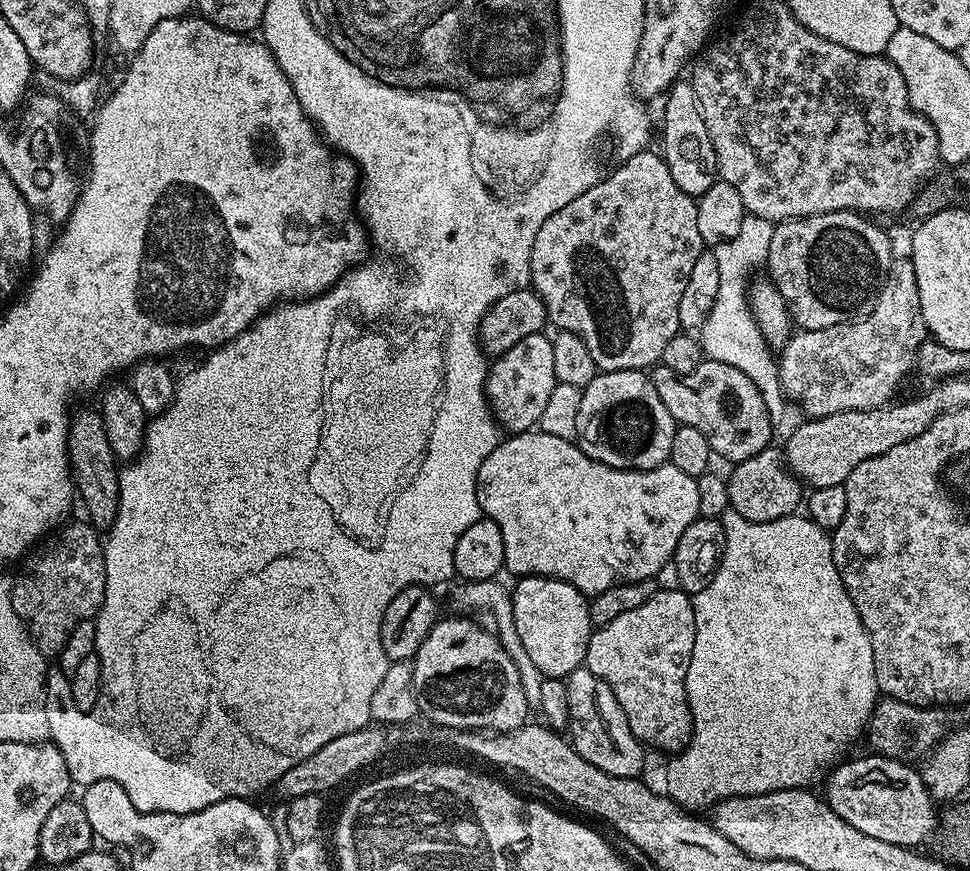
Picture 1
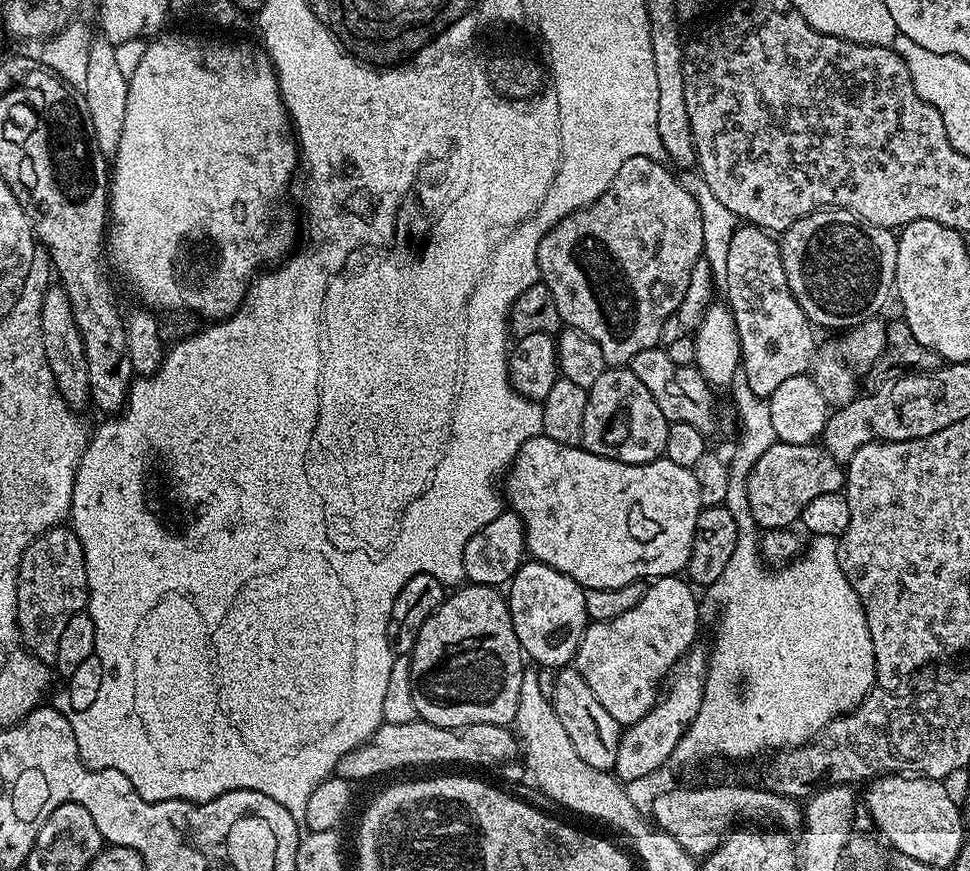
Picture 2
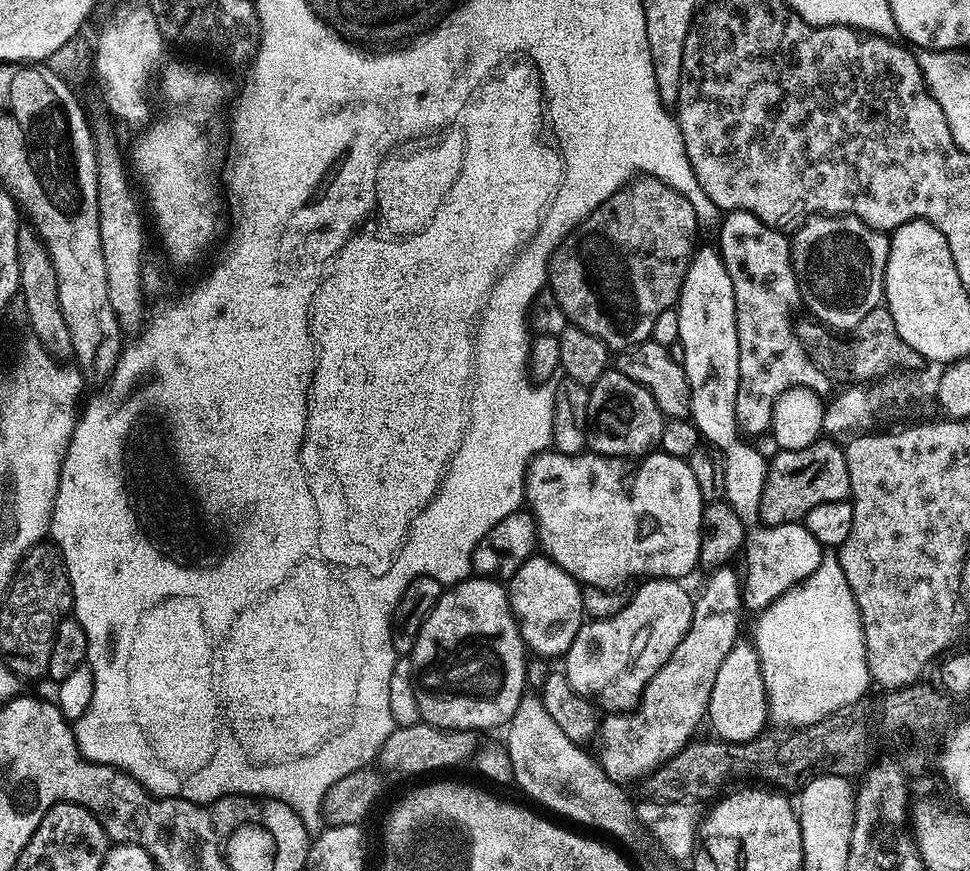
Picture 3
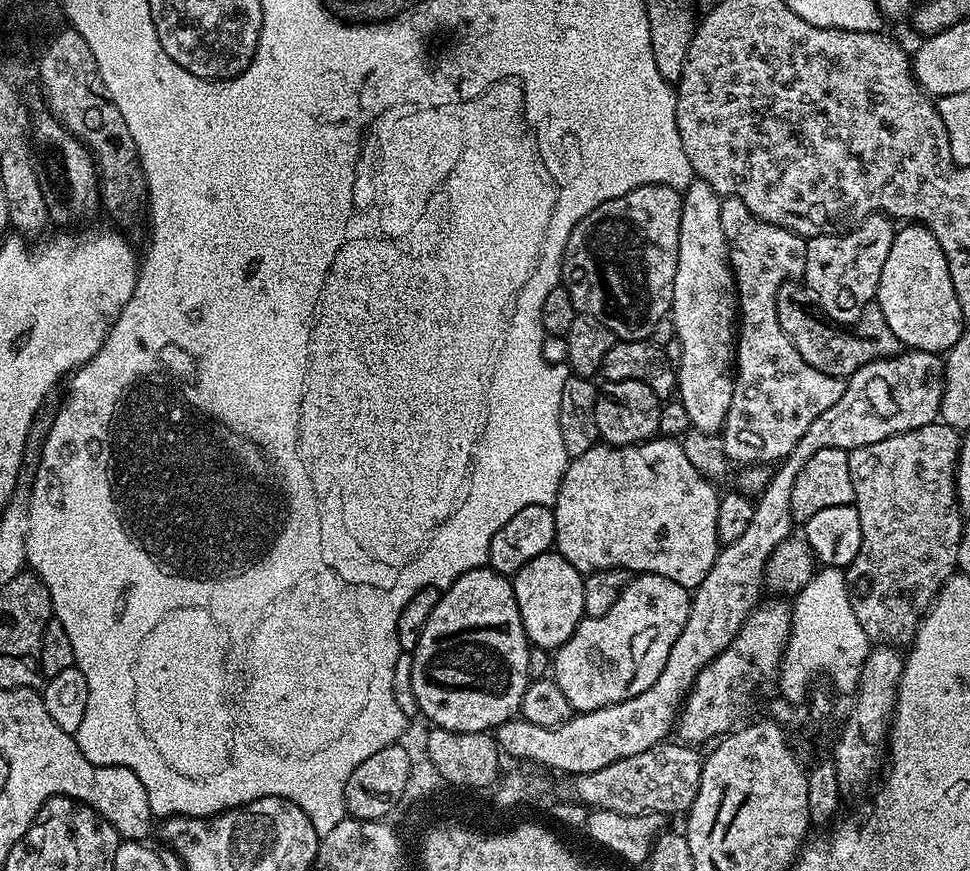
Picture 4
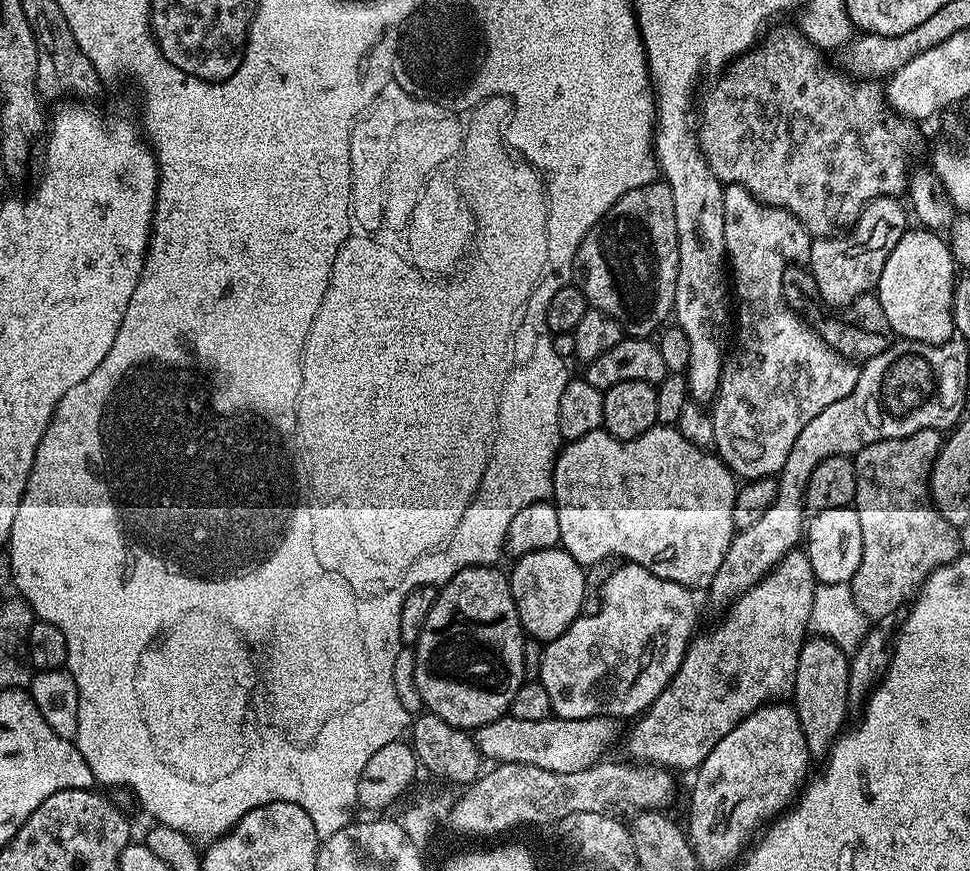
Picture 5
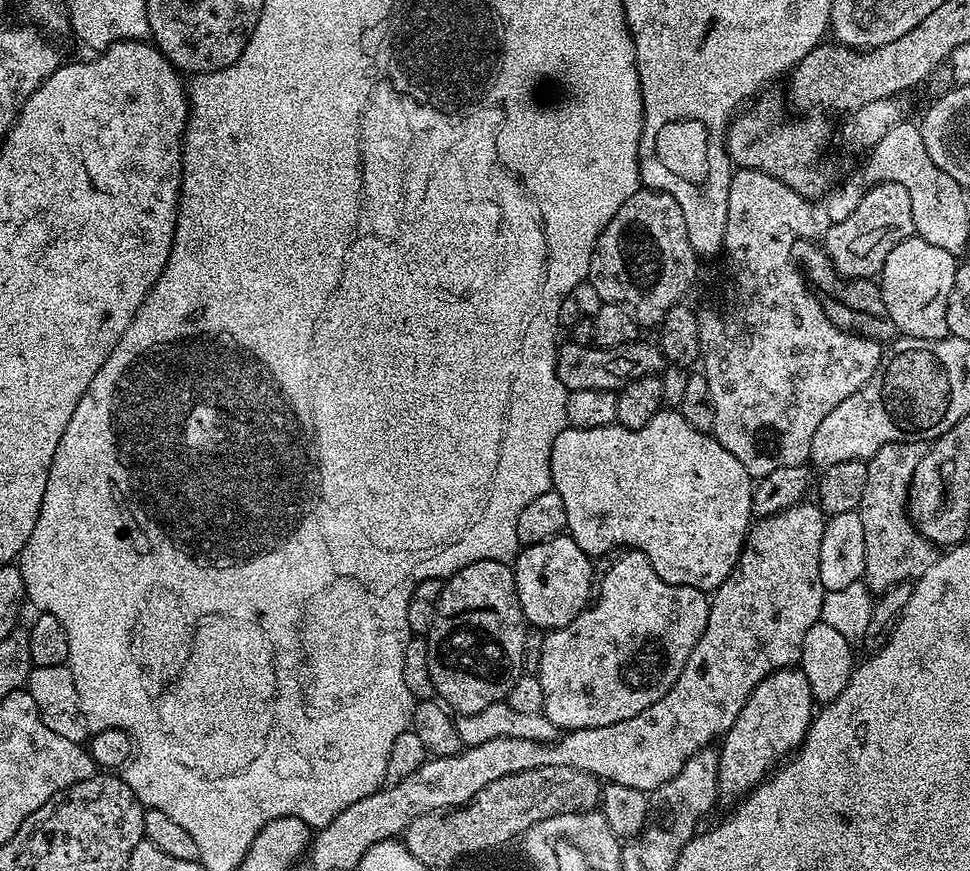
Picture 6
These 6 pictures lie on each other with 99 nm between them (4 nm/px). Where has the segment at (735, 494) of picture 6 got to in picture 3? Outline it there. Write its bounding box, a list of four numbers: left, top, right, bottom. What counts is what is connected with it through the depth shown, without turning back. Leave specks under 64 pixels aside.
[526,450,706,588]

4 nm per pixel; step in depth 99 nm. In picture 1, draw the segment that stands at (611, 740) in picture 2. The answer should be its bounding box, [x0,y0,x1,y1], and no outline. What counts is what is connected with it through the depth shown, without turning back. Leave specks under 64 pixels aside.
[566,666,645,778]

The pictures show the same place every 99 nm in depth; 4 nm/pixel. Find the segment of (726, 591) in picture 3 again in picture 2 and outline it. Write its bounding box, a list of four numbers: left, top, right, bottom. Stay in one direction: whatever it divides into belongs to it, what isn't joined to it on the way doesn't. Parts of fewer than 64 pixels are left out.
[614,649,708,781]

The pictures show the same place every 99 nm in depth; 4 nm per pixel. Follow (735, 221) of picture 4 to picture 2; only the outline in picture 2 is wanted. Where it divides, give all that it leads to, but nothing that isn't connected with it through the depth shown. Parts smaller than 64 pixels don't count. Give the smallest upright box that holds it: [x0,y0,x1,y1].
[722,226,814,398]

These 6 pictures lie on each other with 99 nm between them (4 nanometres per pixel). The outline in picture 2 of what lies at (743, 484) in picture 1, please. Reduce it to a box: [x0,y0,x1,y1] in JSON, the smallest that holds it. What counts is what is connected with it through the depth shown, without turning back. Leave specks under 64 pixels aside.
[749,442,846,529]

